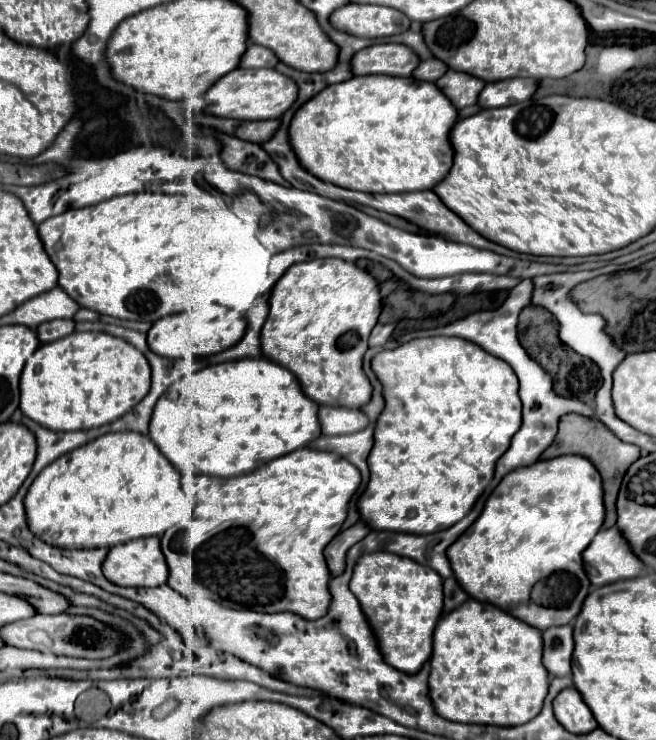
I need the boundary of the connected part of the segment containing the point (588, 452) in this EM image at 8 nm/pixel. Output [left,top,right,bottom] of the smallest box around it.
[541,413,639,527]

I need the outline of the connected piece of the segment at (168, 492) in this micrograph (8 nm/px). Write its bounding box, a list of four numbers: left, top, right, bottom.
[25,431,205,547]

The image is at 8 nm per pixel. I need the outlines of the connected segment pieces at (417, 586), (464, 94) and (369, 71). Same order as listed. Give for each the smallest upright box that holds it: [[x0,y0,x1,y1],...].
[[349,551,443,673],[439,71,485,109],[353,43,421,77]]

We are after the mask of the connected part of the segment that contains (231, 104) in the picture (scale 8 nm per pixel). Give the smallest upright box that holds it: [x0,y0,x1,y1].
[205,69,297,121]

